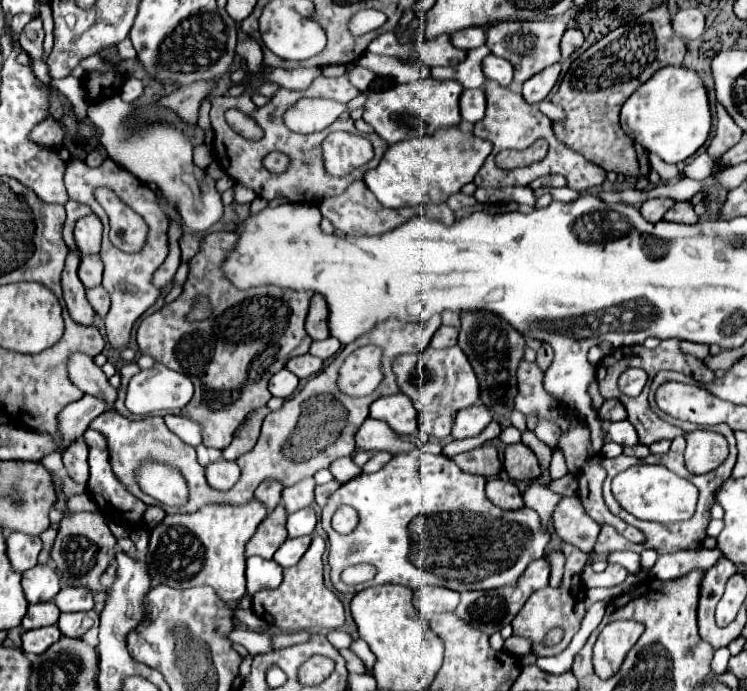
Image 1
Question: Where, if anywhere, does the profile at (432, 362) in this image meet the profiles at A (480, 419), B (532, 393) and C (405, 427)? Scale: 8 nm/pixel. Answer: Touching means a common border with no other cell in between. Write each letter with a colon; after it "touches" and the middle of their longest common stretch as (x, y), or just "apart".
A: touches (457, 414)
B: apart
C: touches (411, 402)

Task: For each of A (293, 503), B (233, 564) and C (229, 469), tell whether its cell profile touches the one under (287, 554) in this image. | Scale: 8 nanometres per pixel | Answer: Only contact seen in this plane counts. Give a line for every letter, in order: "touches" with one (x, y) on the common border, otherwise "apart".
A: apart
B: apart
C: apart

